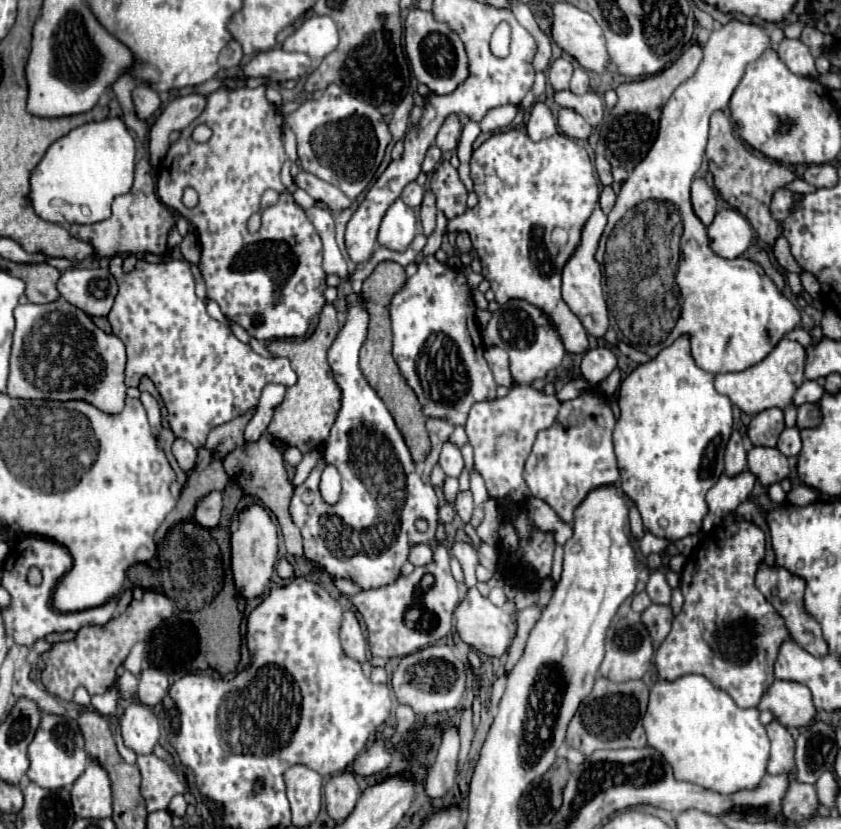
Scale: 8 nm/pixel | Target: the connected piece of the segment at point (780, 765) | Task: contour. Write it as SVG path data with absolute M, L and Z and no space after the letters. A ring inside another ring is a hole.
M773 719L769 725L765 725L767 735L771 739L771 755L769 755L769 767L767 773L785 773L793 775L793 751L795 751L795 741L787 727L777 723Z

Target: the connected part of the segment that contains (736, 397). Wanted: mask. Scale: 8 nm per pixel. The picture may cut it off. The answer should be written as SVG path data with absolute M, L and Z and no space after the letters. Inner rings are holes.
M781 339L777 347L757 365L739 371L739 373L719 373L715 375L715 389L731 399L743 413L757 415L769 407L777 407L787 415L787 427L795 427L797 407L793 405L793 395L797 387L805 381L803 377L805 367L805 347L791 339Z

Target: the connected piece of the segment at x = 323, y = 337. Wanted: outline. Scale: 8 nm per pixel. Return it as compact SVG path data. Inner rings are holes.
M325 305L319 315L319 325L308 337L297 340L275 339L269 341L269 353L277 357L289 357L293 371L297 373L297 383L287 389L283 403L277 407L273 421L269 423L267 431L271 437L281 439L283 443L297 447L301 453L311 451L321 441L329 437L329 431L335 423L335 417L341 407L341 391L333 379L333 371L327 363L327 351L335 341L341 325L337 319L337 311L333 305Z

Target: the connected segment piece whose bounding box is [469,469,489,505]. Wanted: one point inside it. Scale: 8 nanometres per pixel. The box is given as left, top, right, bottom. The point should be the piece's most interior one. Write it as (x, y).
(478, 487)

